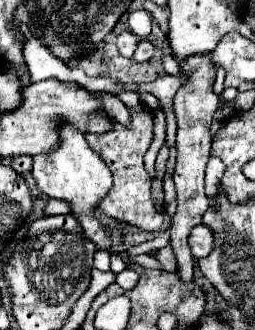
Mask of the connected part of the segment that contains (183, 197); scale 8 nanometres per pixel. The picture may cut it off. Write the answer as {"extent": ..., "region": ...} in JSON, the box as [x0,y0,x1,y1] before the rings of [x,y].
{"extent":[171,54,219,282],"region":[[[209,54],[201,56],[189,56],[189,60],[179,62],[181,74],[187,76],[187,82],[177,90],[175,94],[175,116],[177,116],[177,166],[175,166],[175,186],[177,186],[177,214],[173,216],[171,226],[171,246],[175,250],[181,280],[191,282],[193,280],[193,256],[189,250],[189,234],[191,228],[201,224],[201,218],[205,210],[209,208],[203,180],[205,180],[205,166],[209,160],[211,150],[211,120],[219,106],[219,96],[213,92],[213,80],[215,80],[215,64]]]}

